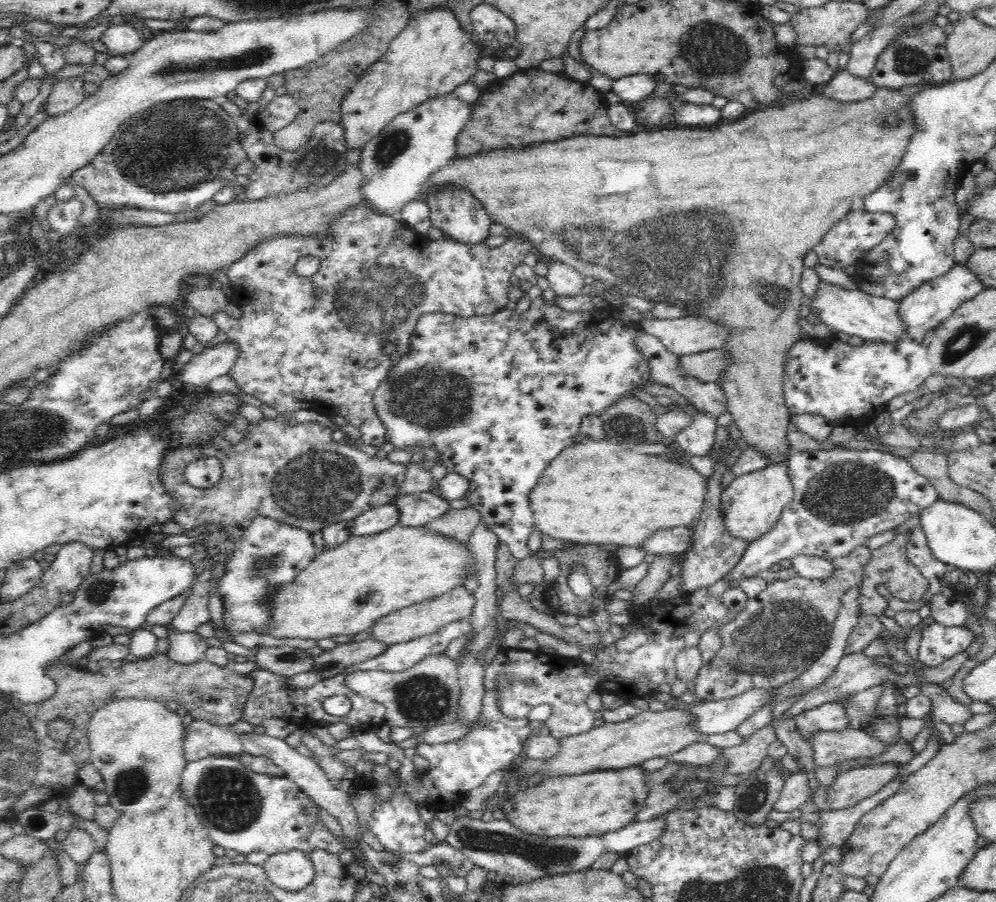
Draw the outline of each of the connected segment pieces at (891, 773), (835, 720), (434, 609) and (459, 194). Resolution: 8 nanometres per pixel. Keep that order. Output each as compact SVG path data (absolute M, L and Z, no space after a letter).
M894 762L882 763L872 766L856 767L846 772L838 773L834 777L834 782L830 786L820 785L814 792L814 804L822 811L838 811L855 805L858 805L862 800L874 796L886 784L899 773L899 766Z
M828 702L806 710L795 718L797 732L804 740L809 741L816 732L832 732L832 730L848 730L849 719L845 709L839 702Z
M456 586L448 590L446 594L432 600L419 602L406 608L395 610L386 616L380 617L370 627L368 638L379 640L384 644L395 645L401 642L410 642L425 634L432 634L439 628L446 626L449 622L456 622L462 619L469 619L475 607L476 597L464 587Z
M448 183L448 186L442 186L440 190L432 192L428 196L427 204L431 211L429 218L432 221L432 226L439 229L444 237L452 237L456 242L474 246L474 244L484 243L489 236L490 226L493 226L493 222L481 202L466 188Z

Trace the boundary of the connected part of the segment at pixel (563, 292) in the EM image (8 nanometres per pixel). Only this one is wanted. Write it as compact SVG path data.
M554 261L548 266L545 277L549 280L549 286L555 296L578 296L588 291L583 274L574 267L559 261Z

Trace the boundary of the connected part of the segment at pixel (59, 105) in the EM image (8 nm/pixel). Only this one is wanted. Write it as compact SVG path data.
M72 77L56 81L46 101L46 113L50 117L60 116L76 108L84 100L83 77Z

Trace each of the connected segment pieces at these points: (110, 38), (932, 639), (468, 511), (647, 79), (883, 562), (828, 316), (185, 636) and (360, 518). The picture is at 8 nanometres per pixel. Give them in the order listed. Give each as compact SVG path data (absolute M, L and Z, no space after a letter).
M130 23L111 25L101 36L101 41L113 54L122 56L135 53L146 40Z
M932 623L922 631L918 663L927 667L940 666L956 654L965 652L975 638L976 635L966 625L944 626Z
M466 505L464 509L450 508L442 516L435 518L426 527L446 537L468 544L471 534L481 522L480 511Z
M636 73L613 80L611 90L631 105L654 93L657 82L650 74Z
M909 530L907 533L897 534L892 542L884 544L880 548L871 551L871 556L865 565L862 574L862 581L859 586L861 594L861 610L862 614L872 614L880 616L886 609L888 602L880 596L877 586L880 583L886 583L889 591L900 600L904 600L907 604L919 602L926 594L929 587L928 579L921 573L921 570L912 564L905 552L905 544L908 542Z
M817 284L814 297L807 301L811 310L818 313L818 318L832 331L845 332L849 336L857 336L866 340L896 342L906 336L906 327L900 319L899 304L890 298L872 296L863 290L849 290L838 284Z
M169 625L166 628L168 634L167 655L173 662L181 664L191 664L202 661L204 653L209 647L206 637L202 637L196 632L175 632Z
M392 502L376 506L359 514L352 523L350 536L364 536L379 533L399 523L399 512Z

